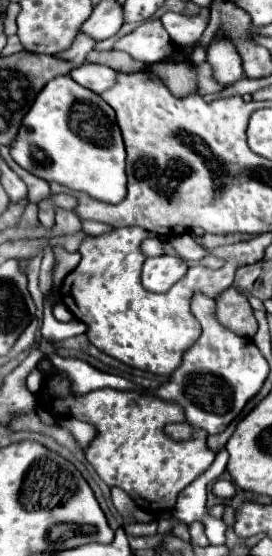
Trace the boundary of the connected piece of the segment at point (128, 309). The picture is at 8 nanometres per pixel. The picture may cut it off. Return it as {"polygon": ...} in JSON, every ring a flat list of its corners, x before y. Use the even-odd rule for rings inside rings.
{"polygon":[[122,227,106,235,86,237,80,245,82,261,64,279,58,293,74,317,88,325,86,335,92,345,136,369,170,377,180,367,184,353,202,333,198,319,190,311,192,297,196,293,204,293,210,299,220,297,232,287,238,261,226,255,222,269,194,265,170,291,150,293,140,283,142,263,136,257,140,251,134,249,134,237,148,237,148,233,140,227]]}

